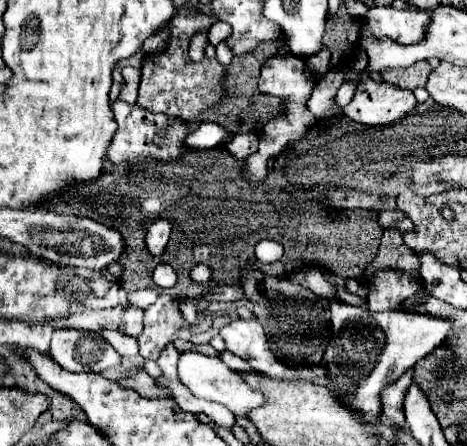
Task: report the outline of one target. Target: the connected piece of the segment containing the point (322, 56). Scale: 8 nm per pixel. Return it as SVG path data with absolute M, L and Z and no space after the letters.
M323 48L320 53L307 60L307 66L311 71L323 76L329 69L330 58L329 49Z

